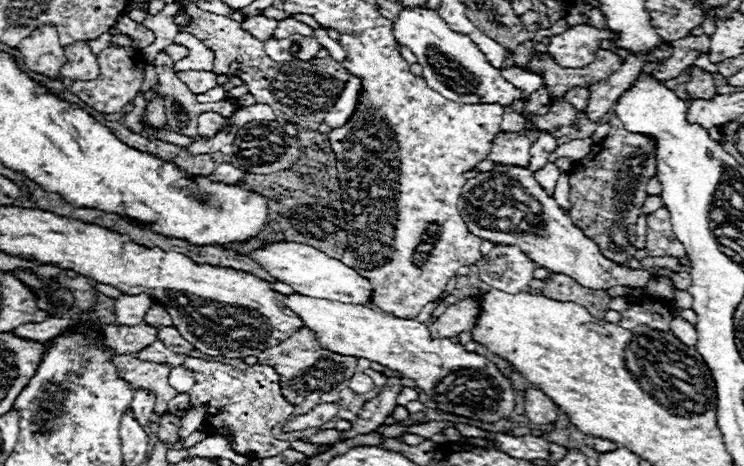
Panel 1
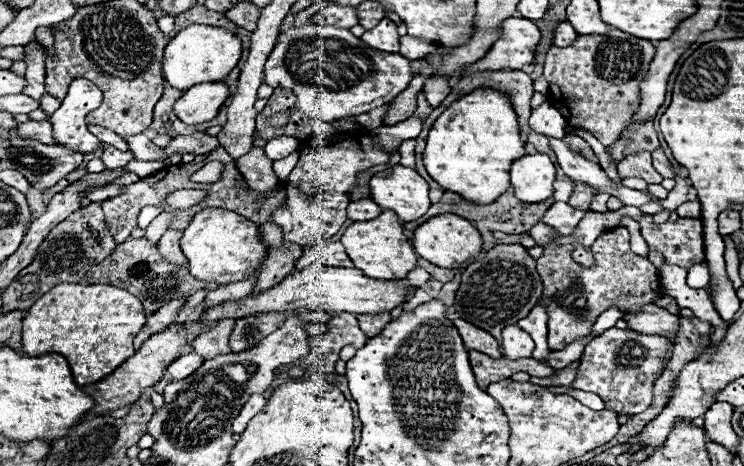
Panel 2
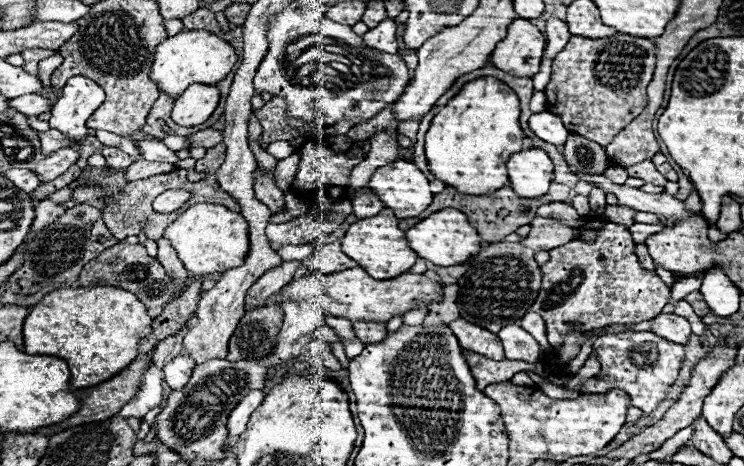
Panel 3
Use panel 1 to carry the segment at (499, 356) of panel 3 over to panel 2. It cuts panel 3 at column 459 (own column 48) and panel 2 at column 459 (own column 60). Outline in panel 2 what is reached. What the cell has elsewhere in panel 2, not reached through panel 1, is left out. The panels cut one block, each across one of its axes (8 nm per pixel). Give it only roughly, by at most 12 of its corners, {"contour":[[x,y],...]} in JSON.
{"contour":[[454,320],[466,350],[500,358],[498,342],[466,320]]}

